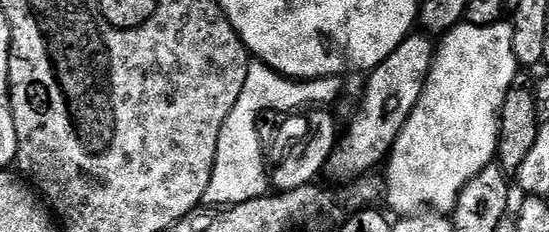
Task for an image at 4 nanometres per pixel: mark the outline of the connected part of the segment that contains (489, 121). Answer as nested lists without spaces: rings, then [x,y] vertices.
[[[505,20],[488,27],[459,23],[437,42],[434,62],[420,99],[408,115],[384,165],[384,201],[390,204],[391,214],[413,215],[426,210],[449,214],[457,203],[461,189],[495,160],[498,152],[498,116],[504,107],[504,95],[508,95],[514,86],[514,78],[520,73],[512,47],[513,34],[513,24]]]

